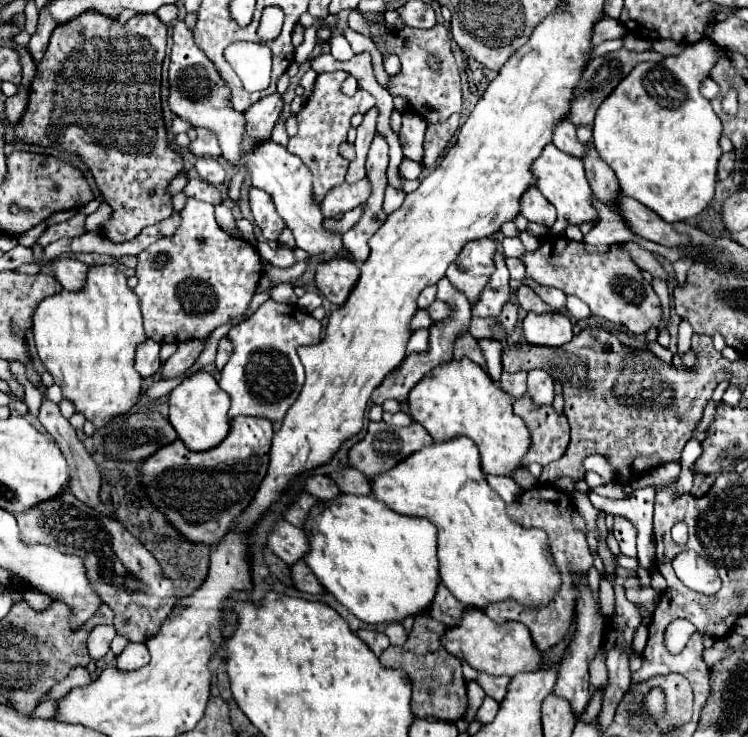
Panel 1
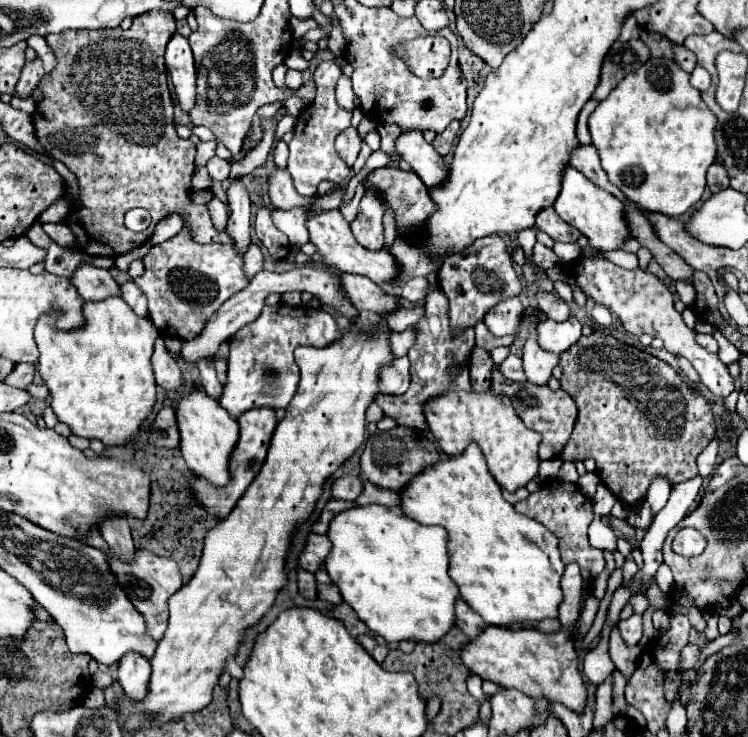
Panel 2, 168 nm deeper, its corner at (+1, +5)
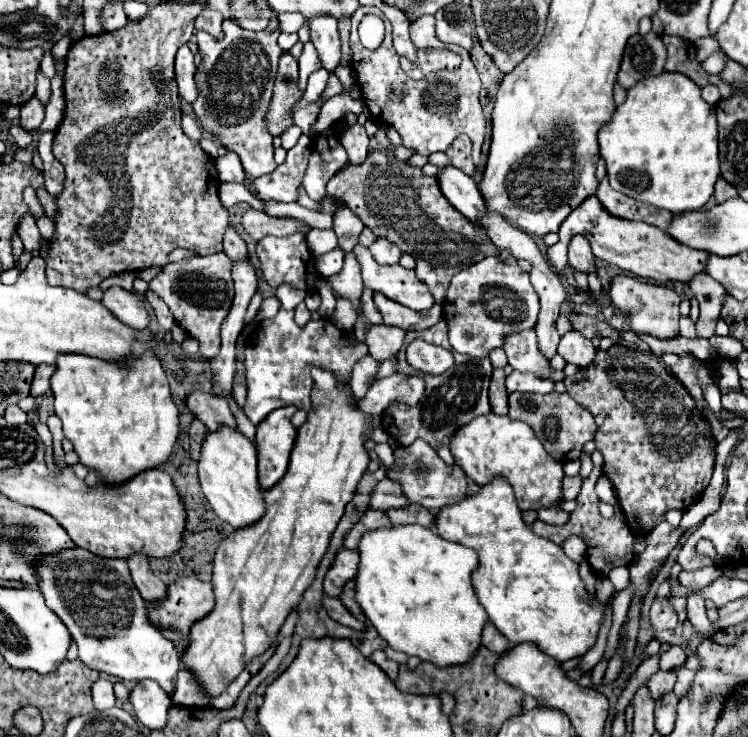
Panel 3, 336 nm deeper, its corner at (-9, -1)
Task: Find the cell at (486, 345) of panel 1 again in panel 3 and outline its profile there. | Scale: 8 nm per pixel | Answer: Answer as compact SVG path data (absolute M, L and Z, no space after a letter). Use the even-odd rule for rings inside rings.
M512 392L508 396L508 416L526 422L534 432L536 438L544 444L548 454L558 462L570 462L580 458L580 450L584 442L592 440L596 434L596 422L588 410L576 404L566 392L558 394L536 394L536 392Z

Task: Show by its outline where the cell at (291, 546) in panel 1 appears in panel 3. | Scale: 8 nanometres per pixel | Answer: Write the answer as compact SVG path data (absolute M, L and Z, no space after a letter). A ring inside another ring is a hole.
M340 548L332 566L324 576L324 592L328 596L340 596L340 590L346 584L346 580L352 580L356 576L356 566L358 566L358 554L354 550Z

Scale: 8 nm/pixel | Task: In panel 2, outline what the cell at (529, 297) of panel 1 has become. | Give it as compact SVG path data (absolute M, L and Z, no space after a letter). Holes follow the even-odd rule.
M538 292L538 294L536 294L536 306L538 306L540 310L544 310L550 320L564 322L564 320L570 318L570 306L568 306L562 298L558 298L558 294Z

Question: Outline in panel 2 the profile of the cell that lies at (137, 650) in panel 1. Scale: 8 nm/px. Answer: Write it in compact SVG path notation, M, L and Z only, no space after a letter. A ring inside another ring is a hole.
M136 652L126 654L118 664L118 682L132 700L144 700L150 682L150 662Z

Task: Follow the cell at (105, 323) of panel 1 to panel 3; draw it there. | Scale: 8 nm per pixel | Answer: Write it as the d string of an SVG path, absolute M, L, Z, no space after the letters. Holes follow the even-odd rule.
M150 348L136 360L130 360L128 366L126 362L106 362L82 354L60 354L56 372L50 378L50 388L56 398L56 416L64 424L66 438L74 444L74 452L82 464L98 470L104 482L122 482L140 470L162 464L170 456L178 438L178 408L172 402L168 376Z

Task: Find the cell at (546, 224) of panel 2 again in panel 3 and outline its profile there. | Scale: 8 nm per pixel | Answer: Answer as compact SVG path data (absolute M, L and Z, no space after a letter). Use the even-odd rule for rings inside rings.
M576 234L568 244L568 264L582 272L590 272L594 266L594 254L590 250L590 242L582 234Z

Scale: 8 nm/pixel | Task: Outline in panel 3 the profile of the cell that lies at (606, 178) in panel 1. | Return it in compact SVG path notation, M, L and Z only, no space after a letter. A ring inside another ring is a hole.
M706 272L696 274L696 278L692 278L688 286L694 298L700 302L700 320L696 324L696 332L702 338L710 338L716 330L716 322L720 318L720 308L722 308L726 290Z

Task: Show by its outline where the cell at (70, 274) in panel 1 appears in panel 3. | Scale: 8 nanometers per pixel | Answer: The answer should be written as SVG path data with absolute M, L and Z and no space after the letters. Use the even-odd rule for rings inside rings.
M112 286L104 290L102 304L126 326L132 326L136 330L148 326L148 314L144 310L144 304L134 292L128 292L120 286Z

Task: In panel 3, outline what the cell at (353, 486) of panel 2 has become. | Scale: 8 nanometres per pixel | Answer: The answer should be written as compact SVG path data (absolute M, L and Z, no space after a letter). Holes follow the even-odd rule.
M384 478L380 480L372 494L370 494L370 508L372 510L388 510L388 508L396 508L396 506L408 506L410 502L404 498L400 484Z

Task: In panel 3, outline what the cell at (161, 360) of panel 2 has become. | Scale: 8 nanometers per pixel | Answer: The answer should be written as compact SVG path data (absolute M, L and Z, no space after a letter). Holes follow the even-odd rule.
M196 390L186 396L186 406L194 414L194 418L198 418L208 430L216 430L220 424L226 424L232 428L236 426L232 412L228 410L228 404L220 396Z

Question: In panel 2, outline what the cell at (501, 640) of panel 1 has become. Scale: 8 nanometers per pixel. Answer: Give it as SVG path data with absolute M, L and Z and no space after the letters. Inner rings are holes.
M568 564L566 572L562 576L562 592L564 592L564 602L560 606L560 624L562 628L558 632L534 632L534 630L510 630L510 628L494 628L488 626L476 640L472 640L468 646L464 646L462 650L462 662L466 664L466 668L470 668L470 672L478 674L482 680L492 680L502 688L514 688L524 692L530 698L546 698L550 704L552 702L560 702L566 708L570 708L572 712L582 712L582 708L586 708L586 686L578 668L578 654L574 648L574 636L572 636L572 624L578 620L580 616L580 606L582 606L582 574L580 568L576 564Z

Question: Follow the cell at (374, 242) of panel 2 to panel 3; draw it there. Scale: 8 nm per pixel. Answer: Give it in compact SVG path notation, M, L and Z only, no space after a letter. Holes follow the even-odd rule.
M382 236L374 240L374 244L370 246L370 252L372 252L374 260L380 262L380 264L396 264L396 262L400 260L400 254L402 254L402 252L396 248L396 244L388 242L388 240L382 238Z

